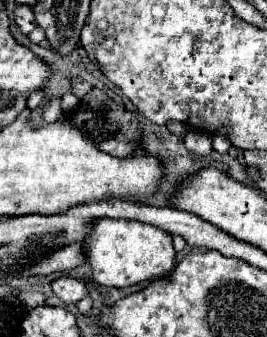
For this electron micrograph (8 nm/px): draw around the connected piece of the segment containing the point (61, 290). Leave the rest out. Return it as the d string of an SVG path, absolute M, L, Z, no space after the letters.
M66 275L66 277L58 277L52 281L52 293L58 295L64 303L78 303L84 295L88 295L84 283L80 283L78 279Z

